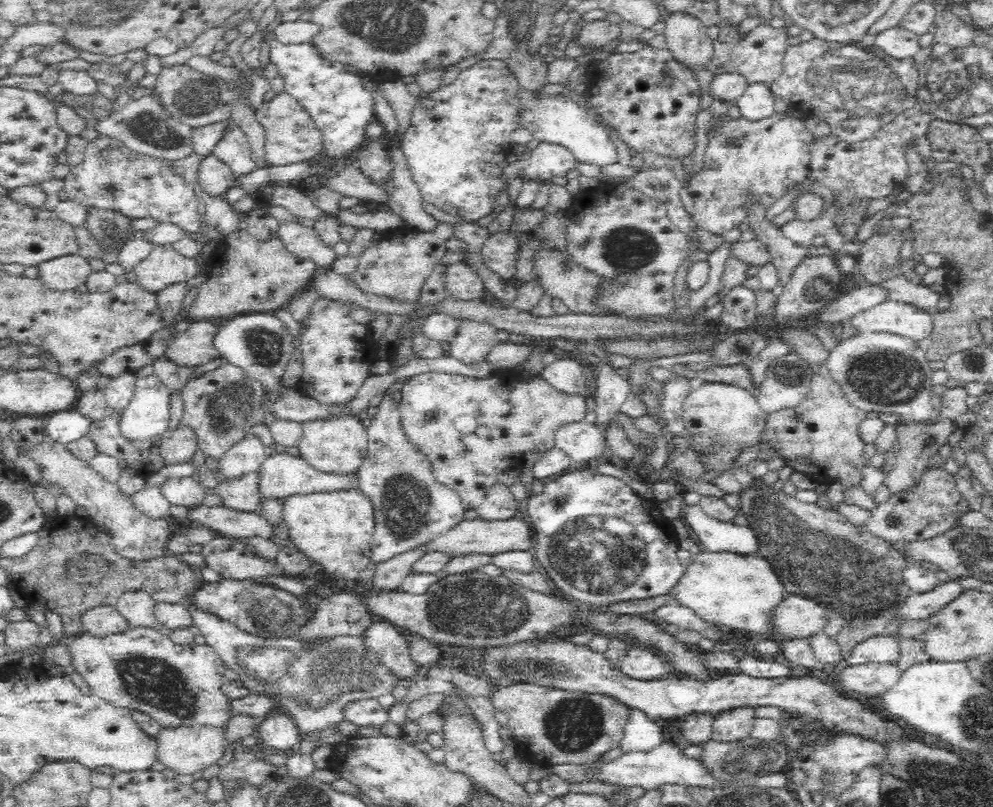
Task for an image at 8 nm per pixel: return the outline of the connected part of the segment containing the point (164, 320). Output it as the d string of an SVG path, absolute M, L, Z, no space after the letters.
M176 283L157 294L156 305L161 315L161 328L159 330L170 330L164 334L164 351L168 351L170 344L178 338L178 323L182 304L188 293L185 283Z

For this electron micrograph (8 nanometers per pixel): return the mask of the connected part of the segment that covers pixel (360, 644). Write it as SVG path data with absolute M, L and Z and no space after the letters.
M190 608L194 625L200 629L205 642L217 651L218 656L240 676L244 688L254 695L266 695L276 712L287 714L293 721L300 735L312 732L324 732L335 728L343 720L347 720L345 708L351 702L360 699L377 699L390 694L394 686L398 686L400 678L381 661L377 651L372 650L365 635L362 634L314 634L314 638L304 638L302 633L294 632L286 636L270 636L264 638L250 634L235 624L223 621L220 617L203 613Z

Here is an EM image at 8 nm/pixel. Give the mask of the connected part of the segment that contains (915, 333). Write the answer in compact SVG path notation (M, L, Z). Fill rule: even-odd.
M883 301L852 319L859 333L869 331L898 334L916 342L929 338L936 330L934 314L913 303Z

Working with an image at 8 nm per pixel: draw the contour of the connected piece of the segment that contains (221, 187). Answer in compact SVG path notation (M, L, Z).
M213 152L202 156L197 172L197 182L209 195L223 197L232 185L233 174L230 166Z

